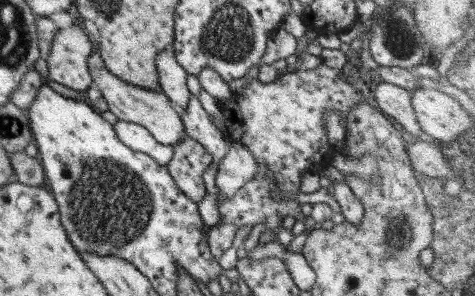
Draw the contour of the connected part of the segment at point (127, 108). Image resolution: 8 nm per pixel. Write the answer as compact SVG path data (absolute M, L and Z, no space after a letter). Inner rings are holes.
M89 62L89 73L93 80L93 86L101 90L108 111L112 112L119 120L144 126L156 142L162 145L175 147L185 137L185 127L179 116L179 110L174 106L171 100L161 91L153 91L144 87L134 86L128 81L120 80L115 74L112 74L102 62ZM183 133L183 138L180 134Z

